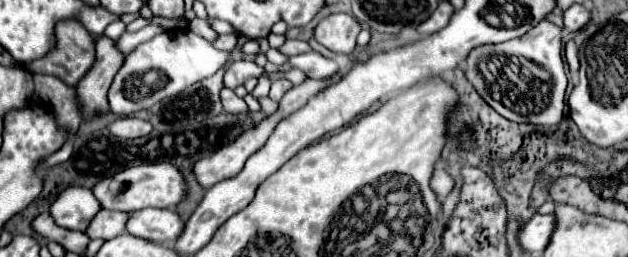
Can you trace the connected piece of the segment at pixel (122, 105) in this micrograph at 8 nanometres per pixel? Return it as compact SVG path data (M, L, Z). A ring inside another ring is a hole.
M173 29L153 37L151 41L139 45L125 57L123 67L117 71L111 87L109 87L109 105L117 115L131 115L135 111L147 109L159 103L165 97L177 95L199 83L219 69L223 69L229 61L229 51L215 49L209 41L199 37L189 29Z

